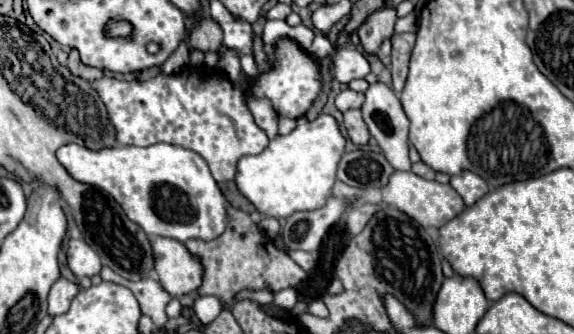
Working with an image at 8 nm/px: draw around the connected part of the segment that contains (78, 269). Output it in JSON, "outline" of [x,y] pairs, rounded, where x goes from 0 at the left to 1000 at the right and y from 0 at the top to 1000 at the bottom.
{"outline":[[[122,716],[118,728],[118,799],[122,811],[139,835],[139,829],[160,829],[167,817],[174,817],[174,769],[171,757],[143,716]]]}

